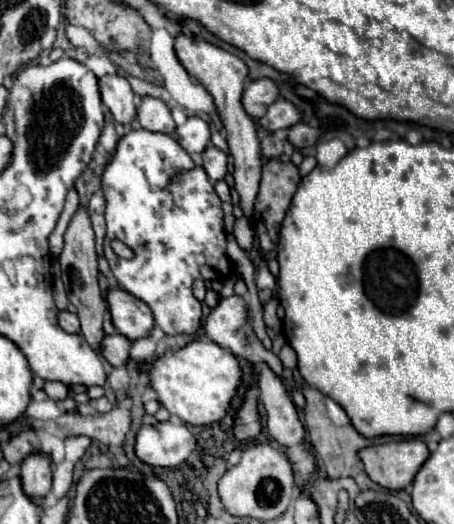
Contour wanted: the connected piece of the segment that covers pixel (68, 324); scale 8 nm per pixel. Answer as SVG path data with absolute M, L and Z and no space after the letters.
M61 311L59 313L59 325L61 329L65 329L67 333L79 333L81 327L79 327L79 317L75 313L69 313L69 311Z

